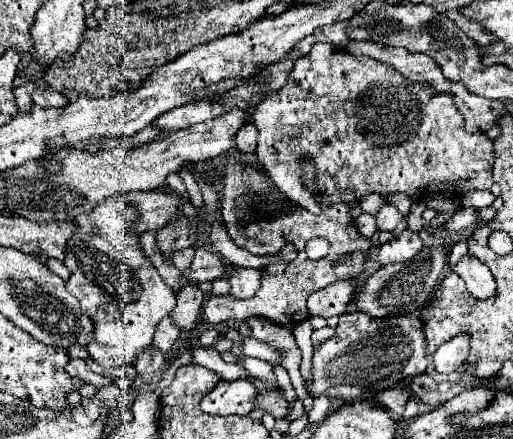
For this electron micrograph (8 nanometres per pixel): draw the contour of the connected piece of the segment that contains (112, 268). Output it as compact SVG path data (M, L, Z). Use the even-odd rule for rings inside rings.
M111 196L101 204L97 204L97 208L91 210L89 214L75 218L79 232L75 232L67 240L67 248L65 248L63 264L71 270L71 276L67 280L67 290L79 300L83 314L89 316L93 322L93 340L91 344L87 344L87 350L89 356L95 362L99 362L103 368L113 368L123 362L133 362L135 354L143 352L151 344L159 320L163 320L175 308L175 294L171 294L171 288L163 282L157 268L139 248L139 234L133 230L133 222L137 218L139 212L131 200L125 200L123 196Z

